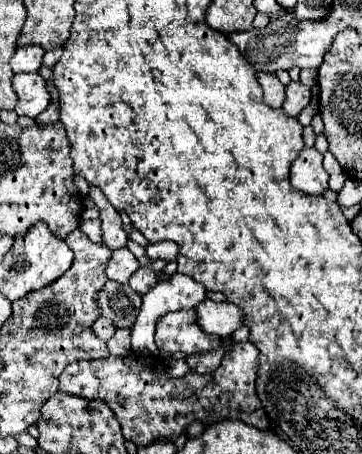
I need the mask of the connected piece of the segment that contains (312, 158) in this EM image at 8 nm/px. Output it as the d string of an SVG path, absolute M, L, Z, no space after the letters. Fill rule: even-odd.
M304 148L292 162L290 184L304 194L324 194L328 178L328 172L322 168L322 154L316 148Z

